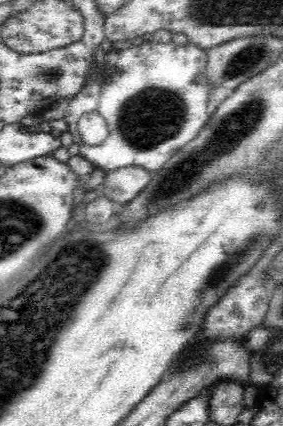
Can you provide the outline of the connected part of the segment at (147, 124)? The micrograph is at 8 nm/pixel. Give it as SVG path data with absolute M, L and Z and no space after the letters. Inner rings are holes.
M154 40L133 44L132 48L112 51L104 54L99 63L101 76L87 80L86 85L73 97L64 114L68 131L72 134L72 140L79 146L79 156L86 158L94 168L101 169L105 173L113 172L125 167L141 167L147 172L157 172L175 152L191 142L199 130L210 118L211 106L209 100L209 88L213 84L205 79L205 64L208 51L189 42L177 45L173 41L158 43ZM195 76L200 76L200 81L195 81ZM97 111L105 119L108 126L108 135L99 146L88 146L83 142L78 131L78 122L86 112Z

